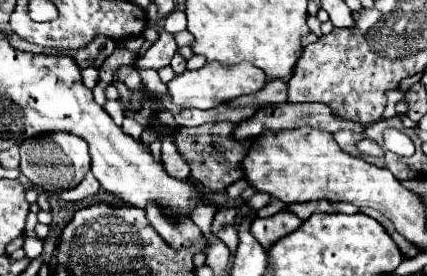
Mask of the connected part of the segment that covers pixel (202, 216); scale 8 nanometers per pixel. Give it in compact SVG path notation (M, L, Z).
M199 206L193 214L193 222L201 228L201 232L209 238L211 236L211 220L213 220L215 212L211 210L211 206Z

